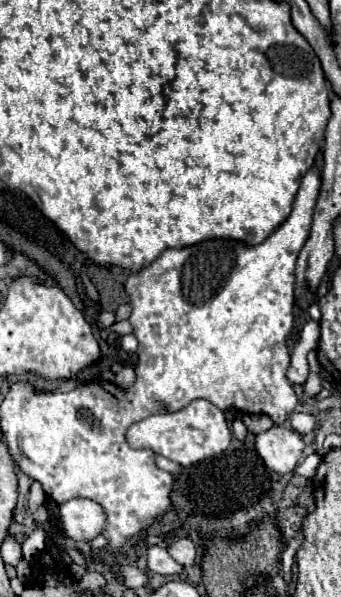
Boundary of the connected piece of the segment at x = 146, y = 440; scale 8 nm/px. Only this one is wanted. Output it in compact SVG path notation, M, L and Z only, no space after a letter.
M196 399L188 407L176 413L150 415L128 429L130 447L136 447L136 449L148 447L158 455L164 455L170 461L176 461L182 467L190 467L204 459L222 455L228 449L230 439L232 439L232 431L228 429L224 413L204 399Z

